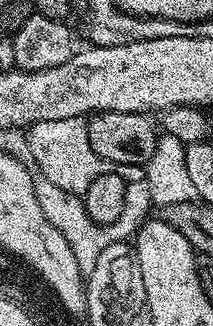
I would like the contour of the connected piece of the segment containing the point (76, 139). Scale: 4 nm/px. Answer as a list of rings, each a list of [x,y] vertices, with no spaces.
[[[83,116],[36,122],[29,128],[27,139],[31,162],[36,163],[43,180],[69,193],[82,195],[95,177],[109,170],[110,165],[90,147],[88,124]]]

